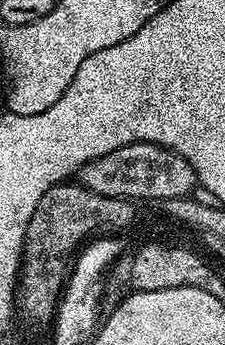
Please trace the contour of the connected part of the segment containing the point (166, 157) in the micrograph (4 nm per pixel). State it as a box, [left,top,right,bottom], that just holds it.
[78,142,198,202]

